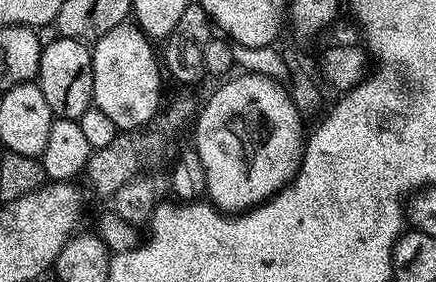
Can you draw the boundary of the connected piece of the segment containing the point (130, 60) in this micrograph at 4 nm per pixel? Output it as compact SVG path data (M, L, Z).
M124 24L113 28L109 32L105 32L105 36L95 39L93 43L91 55L93 56L93 99L97 100L98 108L101 112L105 112L105 116L109 116L109 120L113 120L113 124L120 131L137 129L140 126L146 126L151 122L161 110L161 102L159 104L159 70L161 74L161 62L157 57L157 50L154 50L152 39L148 38L138 26L134 24Z

